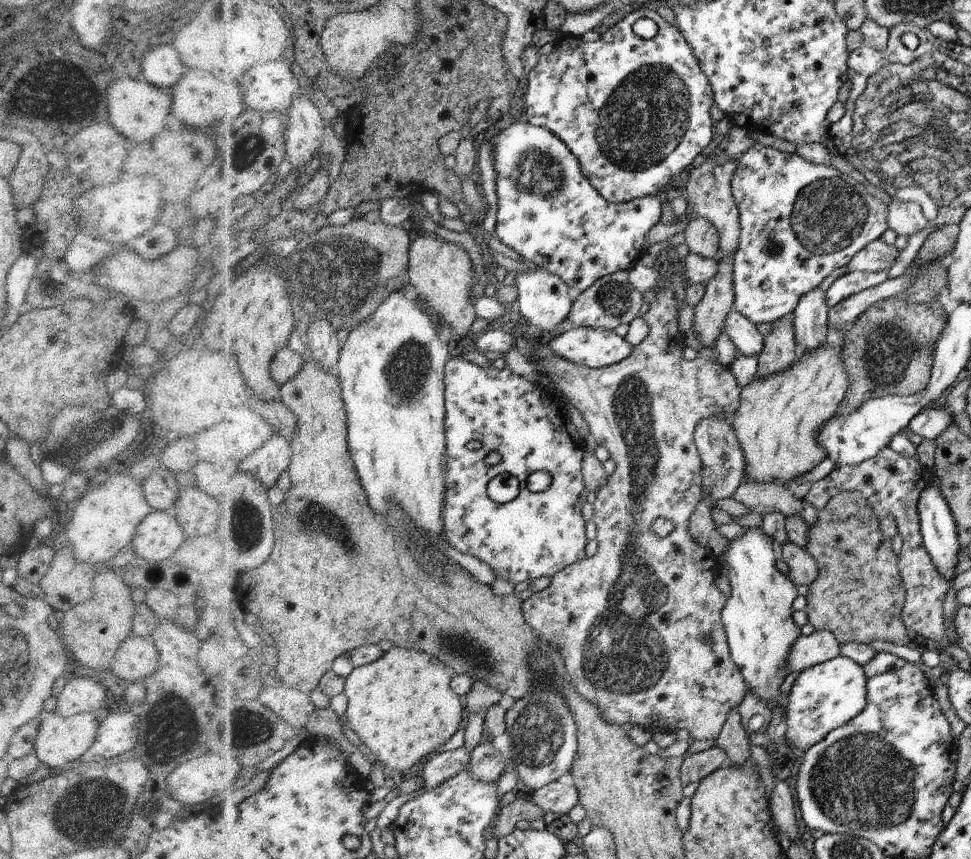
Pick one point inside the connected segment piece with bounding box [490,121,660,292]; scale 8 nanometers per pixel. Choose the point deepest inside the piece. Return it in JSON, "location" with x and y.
{"location":[549,212]}

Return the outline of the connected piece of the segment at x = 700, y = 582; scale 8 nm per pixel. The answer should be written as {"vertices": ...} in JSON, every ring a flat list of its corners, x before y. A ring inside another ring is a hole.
{"vertices":[[667,284,665,288,660,289,658,293,653,294,654,297,650,303,650,308,643,316,650,327,648,336,633,348,633,354,628,359,608,367,593,369,586,365,574,364,558,356,544,340,532,338,524,331,522,325,514,323,517,334,523,335,522,342,528,340,531,343,532,355,530,362,540,366,540,371,553,379,553,384,559,394,565,396,568,402,582,414,582,418,586,420,588,430,590,430,590,434,593,434,594,440,598,445,608,449,611,459,617,466,612,475,608,477,606,484,596,493,596,499,592,504,594,510,592,519,597,528,595,538,598,543,597,552,592,557,586,556,586,558,578,561,578,564,571,564,568,568,557,572,550,580,548,587,527,598,521,604,521,609,524,620,538,635,538,640,542,643,554,645,555,650,558,650,560,656,562,656,563,673,570,686,586,700,598,706,601,715,608,724,626,728,634,725,641,726,647,728,651,733,656,731,676,733,681,728,684,728,684,730,688,730,691,740,717,740,722,727,728,722,729,712,737,710,737,706,744,700,749,689,742,676,741,669,737,667,737,663,732,659,725,625,720,620,720,610,724,610,728,598,714,584,714,576,716,576,714,570,719,566,719,561,715,561,716,556,710,548,698,546,698,542,692,540,692,536,688,532,688,518,692,516,696,504,702,500,703,491,703,464,700,462,700,453,695,443,695,428,702,419,710,419,718,415,731,419,740,406,741,388,729,367,722,366,716,361,701,356,691,361,682,358,682,348,678,344,680,328,678,328,679,318,676,318,679,314,677,302,674,298,675,290,672,288,672,284],[656,518,672,520,674,530,664,537,652,532,652,524,654,524],[704,634,710,634,710,642,704,642,702,637]]}

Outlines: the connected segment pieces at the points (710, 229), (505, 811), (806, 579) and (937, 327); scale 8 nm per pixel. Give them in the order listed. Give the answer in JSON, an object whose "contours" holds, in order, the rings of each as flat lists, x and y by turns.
{"contours":[[[702,216,693,218,686,226,685,242,690,253,716,258,719,252,719,236,716,227]],[[521,792,512,803,499,808,498,824,496,818,493,820,493,838,499,840,511,834,516,829,517,822,534,821,543,817,544,813,540,806,533,804,526,793]],[[787,542,780,548,780,558,786,562,787,575,794,584,810,586,816,580,817,564,806,549]],[[898,295,887,299,878,301,876,306,872,306,870,310,864,311,857,321,845,332,843,336,843,349,841,350,841,356,844,357,844,366,846,372,848,372,849,388,846,391,845,398,837,408,837,414,846,416,852,414,858,407,858,404,865,403,867,399,876,399,886,395,900,395,908,396,914,393,926,390,930,378,932,378,933,360,936,357,936,344,937,340,941,338,941,332,945,330,945,326,949,322,949,316,945,313,942,303,938,299,932,299,931,301,924,301,921,303,913,303,908,301,906,296]]]}

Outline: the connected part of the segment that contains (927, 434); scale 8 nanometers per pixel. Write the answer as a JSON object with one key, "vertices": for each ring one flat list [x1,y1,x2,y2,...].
{"vertices":[[946,406,940,408,925,408,914,416,908,429,919,434,923,439,934,440,953,424,953,416]]}

